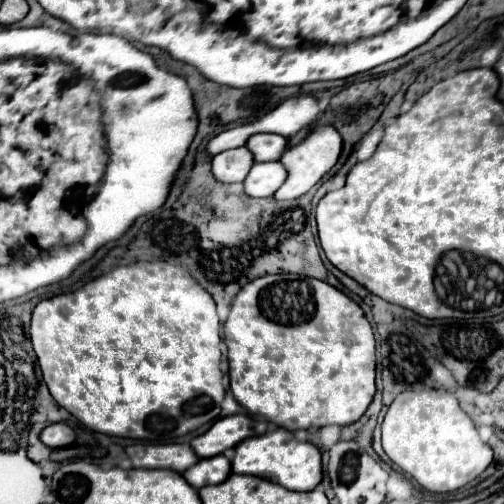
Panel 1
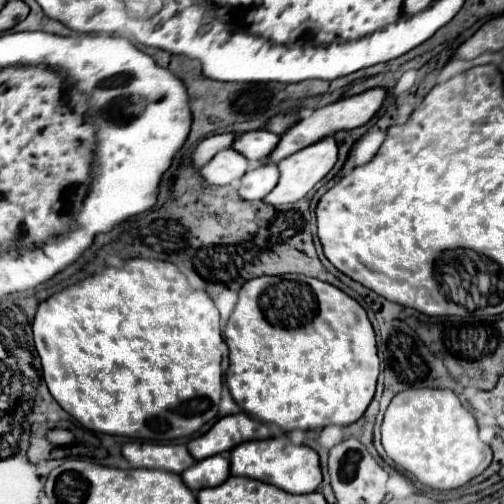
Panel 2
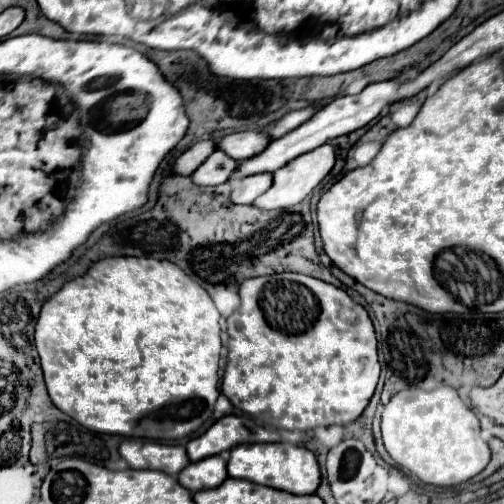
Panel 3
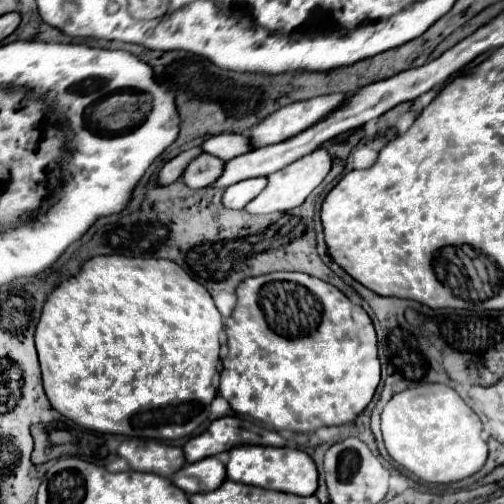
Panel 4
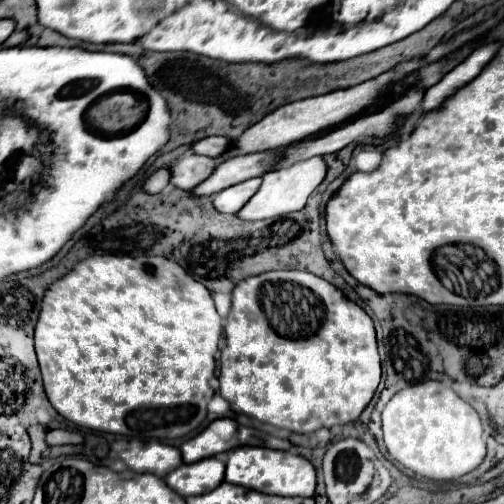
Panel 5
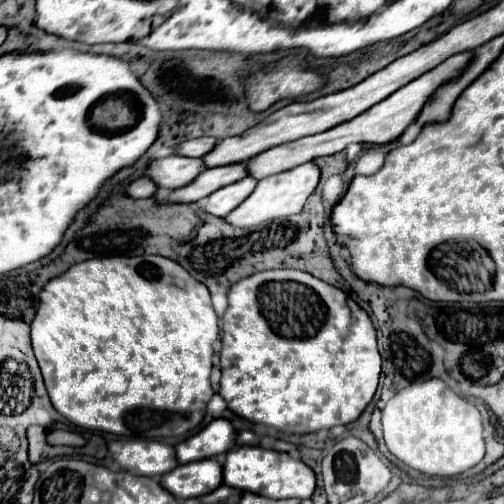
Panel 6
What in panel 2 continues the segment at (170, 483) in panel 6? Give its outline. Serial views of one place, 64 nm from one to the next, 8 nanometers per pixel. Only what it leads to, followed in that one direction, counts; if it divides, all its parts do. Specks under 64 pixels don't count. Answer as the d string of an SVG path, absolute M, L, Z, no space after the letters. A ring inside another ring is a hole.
M210 456L208 460L194 462L192 468L184 470L180 476L192 492L198 492L202 488L222 484L230 476L228 464L230 462L224 456Z

